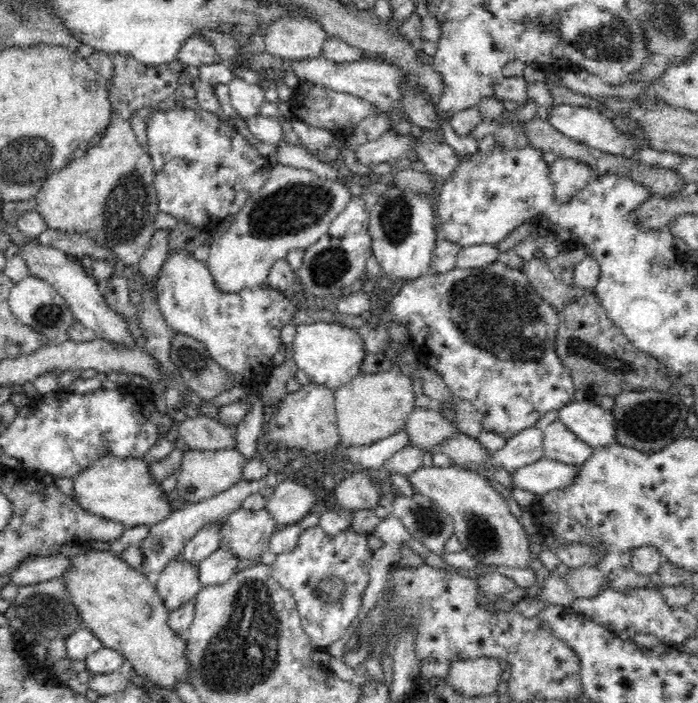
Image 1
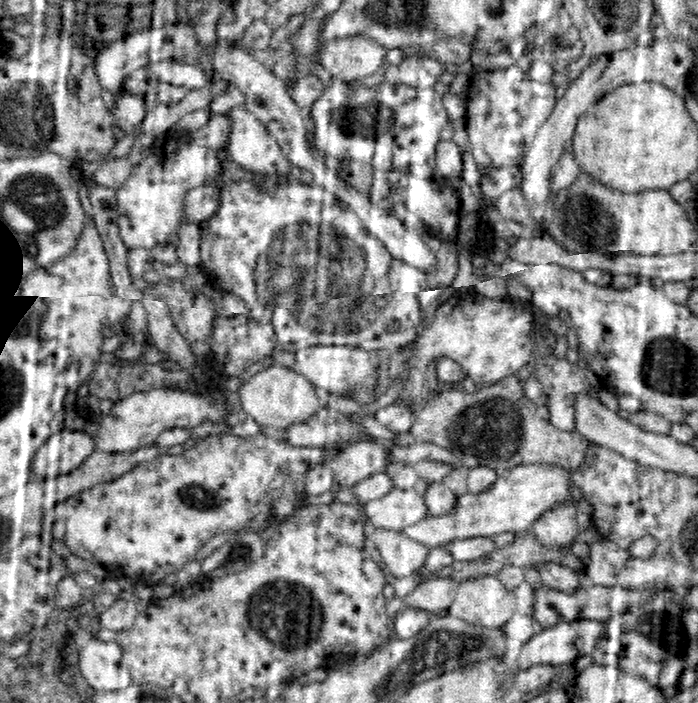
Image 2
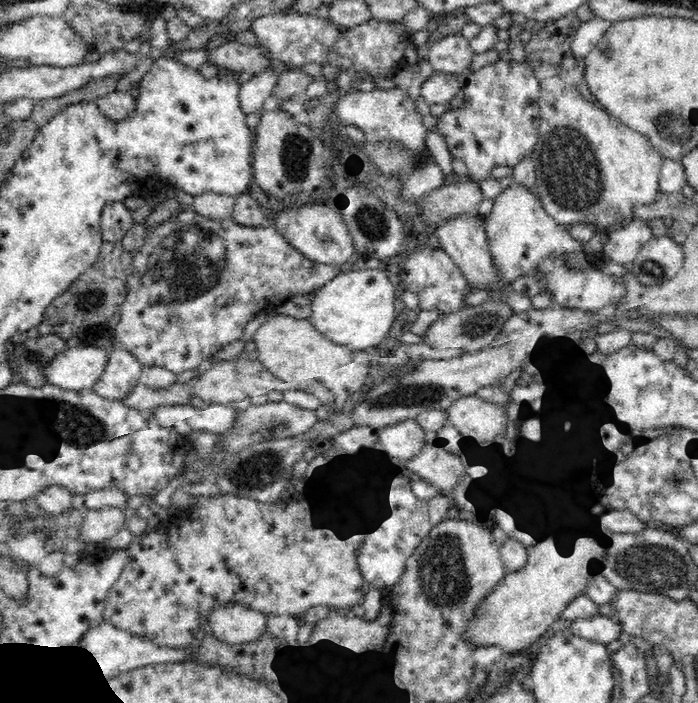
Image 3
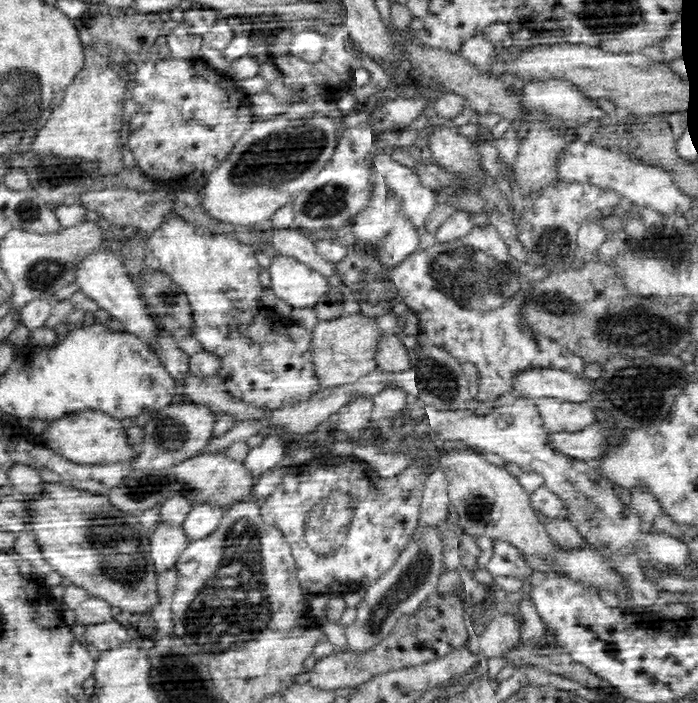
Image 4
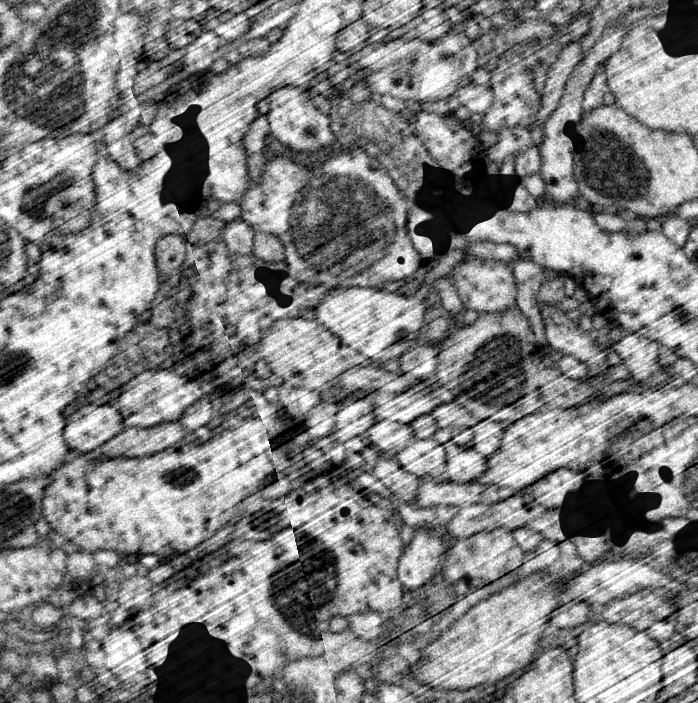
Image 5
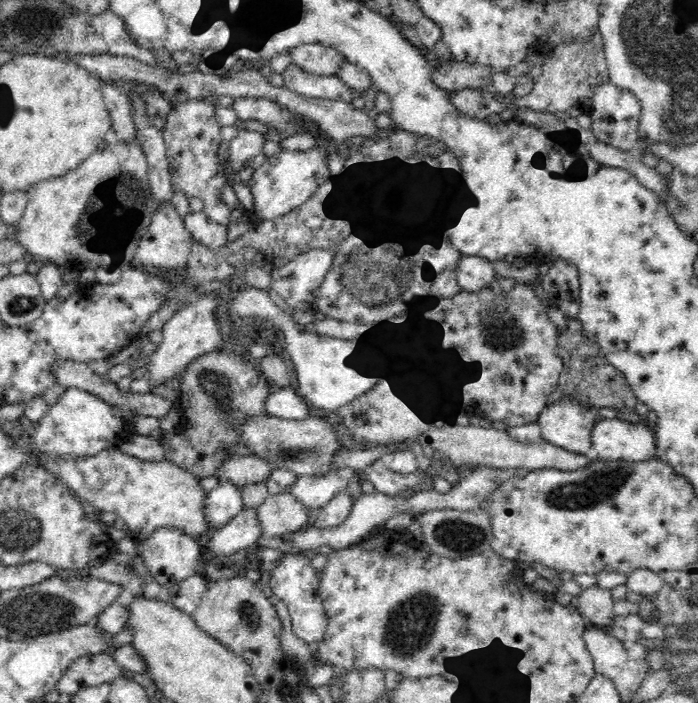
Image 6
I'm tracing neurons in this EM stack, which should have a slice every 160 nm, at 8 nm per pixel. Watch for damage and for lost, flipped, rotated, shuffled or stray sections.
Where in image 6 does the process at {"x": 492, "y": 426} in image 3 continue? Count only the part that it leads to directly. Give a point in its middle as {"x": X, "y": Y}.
{"x": 245, "y": 469}

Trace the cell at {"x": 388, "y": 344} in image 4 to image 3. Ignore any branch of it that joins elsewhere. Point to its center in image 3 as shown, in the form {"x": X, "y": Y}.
{"x": 227, "y": 381}

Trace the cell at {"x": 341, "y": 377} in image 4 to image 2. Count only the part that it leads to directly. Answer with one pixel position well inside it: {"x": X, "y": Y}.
{"x": 277, "y": 397}

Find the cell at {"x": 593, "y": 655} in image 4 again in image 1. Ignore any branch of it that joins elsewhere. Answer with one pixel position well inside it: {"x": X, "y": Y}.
{"x": 652, "y": 692}

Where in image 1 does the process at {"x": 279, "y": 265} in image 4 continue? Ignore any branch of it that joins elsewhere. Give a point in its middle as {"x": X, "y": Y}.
{"x": 330, "y": 354}

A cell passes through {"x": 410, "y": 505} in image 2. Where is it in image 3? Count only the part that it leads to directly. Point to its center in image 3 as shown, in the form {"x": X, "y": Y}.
{"x": 436, "y": 466}

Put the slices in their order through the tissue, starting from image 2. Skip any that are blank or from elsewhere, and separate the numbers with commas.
2, 5, 6, 3, 1, 4

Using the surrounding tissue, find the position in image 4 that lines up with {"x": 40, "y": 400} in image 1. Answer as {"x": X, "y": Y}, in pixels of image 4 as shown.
{"x": 23, "y": 352}

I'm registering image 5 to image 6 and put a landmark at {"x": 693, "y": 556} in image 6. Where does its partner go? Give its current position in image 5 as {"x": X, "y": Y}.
{"x": 33, "y": 535}

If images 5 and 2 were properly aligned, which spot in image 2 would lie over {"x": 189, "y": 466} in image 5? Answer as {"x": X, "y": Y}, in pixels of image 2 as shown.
{"x": 172, "y": 487}

